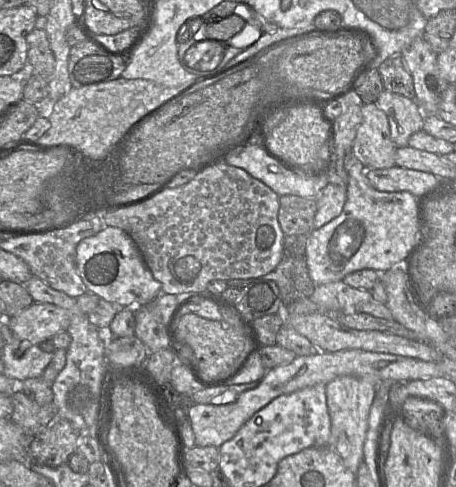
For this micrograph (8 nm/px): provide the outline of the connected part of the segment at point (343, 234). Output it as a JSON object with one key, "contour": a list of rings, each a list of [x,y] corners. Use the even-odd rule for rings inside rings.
{"contour":[[[347,153],[344,157],[344,167],[348,173],[348,185],[347,185],[347,199],[344,204],[343,210],[339,216],[326,223],[318,229],[314,229],[309,235],[306,244],[306,257],[307,265],[311,279],[315,285],[321,285],[329,282],[341,281],[343,278],[354,271],[362,269],[373,269],[378,273],[385,273],[393,267],[401,266],[401,263],[406,256],[409,249],[415,242],[417,235],[417,219],[416,219],[416,207],[415,207],[415,198],[412,193],[408,191],[399,191],[399,192],[383,192],[376,190],[369,182],[366,177],[366,169],[364,165],[351,153]]]}

